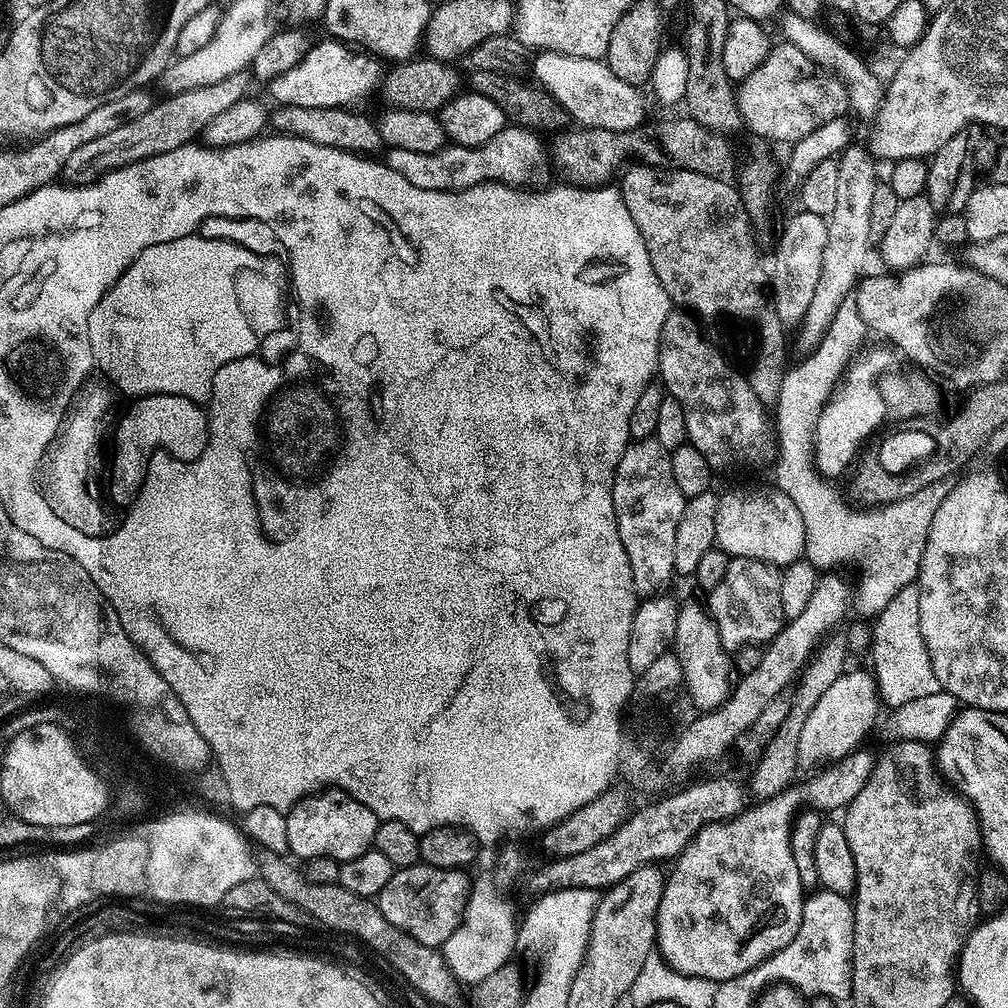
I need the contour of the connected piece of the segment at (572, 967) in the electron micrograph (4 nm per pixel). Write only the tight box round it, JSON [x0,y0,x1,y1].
[518,889,598,984]

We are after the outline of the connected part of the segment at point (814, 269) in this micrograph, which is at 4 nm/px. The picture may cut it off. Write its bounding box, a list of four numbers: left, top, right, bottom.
[770,211,829,330]

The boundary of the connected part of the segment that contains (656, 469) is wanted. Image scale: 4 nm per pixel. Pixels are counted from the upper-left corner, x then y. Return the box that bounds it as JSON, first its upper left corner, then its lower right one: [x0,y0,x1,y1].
[614,438,686,598]

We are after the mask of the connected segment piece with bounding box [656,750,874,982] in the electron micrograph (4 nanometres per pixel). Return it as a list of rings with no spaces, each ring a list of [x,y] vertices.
[[[862,751],[849,753],[819,769],[818,774],[809,775],[809,780],[801,779],[769,800],[753,803],[730,820],[706,825],[681,850],[672,864],[672,872],[670,868],[667,873],[656,915],[656,948],[669,967],[683,976],[721,982],[746,974],[790,943],[802,922],[806,899],[806,889],[798,878],[798,866],[794,866],[794,854],[790,850],[792,821],[801,810],[829,814],[835,808],[847,808],[850,801],[858,798],[858,790],[866,786],[874,763],[873,756]]]

